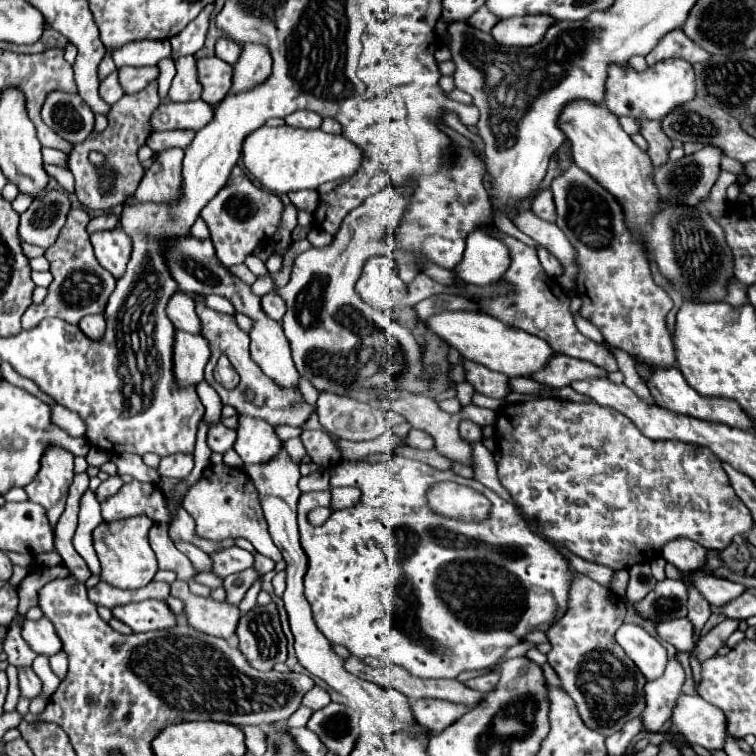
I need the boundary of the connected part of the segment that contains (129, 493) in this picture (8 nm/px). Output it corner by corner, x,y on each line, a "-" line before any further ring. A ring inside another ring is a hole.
130,482
124,484
112,498
106,498
100,502
104,520
122,520
132,518
134,514
146,514
154,522
168,522
168,508
162,492
156,484
144,484
144,482

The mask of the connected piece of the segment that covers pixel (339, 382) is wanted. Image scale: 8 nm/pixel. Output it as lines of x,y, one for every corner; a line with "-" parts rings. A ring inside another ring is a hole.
410,180
406,186
388,184
370,196
344,218
330,246
302,252
294,260
290,282
278,288
278,294
286,302
282,326
290,340
296,370
318,394
332,392
366,404
378,404
380,398
398,390
422,396
430,394
430,380
422,366
422,350
412,332
388,314
364,304
354,290
364,260
374,254
390,254
384,236
400,224
414,190
416,180

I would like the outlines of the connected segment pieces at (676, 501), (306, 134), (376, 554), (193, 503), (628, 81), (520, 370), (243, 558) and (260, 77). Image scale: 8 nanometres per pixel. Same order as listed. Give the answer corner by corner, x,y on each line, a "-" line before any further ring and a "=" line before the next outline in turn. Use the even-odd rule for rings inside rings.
546,398
546,400
534,400
534,402
522,402
522,404
504,404
498,410
494,434
496,434
496,446
500,450
498,478
500,478
502,486
512,494
514,502
522,508
522,512
526,516
538,520
538,528
546,538
566,546
570,552
574,552
576,556
580,556
584,560
604,564
612,570
630,568
640,562
650,562
650,560
658,558
658,554
666,542
676,540
676,538
690,538
690,540
702,544
706,550
722,552
726,546
730,546
730,542
736,534
744,534
754,524
750,510
744,506
744,502
732,490
730,480
728,480
726,472
722,470
722,462
712,454
712,450
708,450
704,446
686,444
680,440
656,440
654,442
654,440
646,438
632,424
632,420
628,420
624,414
620,414
612,408
602,408
596,402
570,402
570,400
560,400
560,398
=
262,126
250,132
242,144
242,164
262,184
262,188
274,194
288,194
292,190
312,188
320,184
354,176
362,164
362,150
348,142
342,134
332,136
318,130
304,130
292,126
=
394,456
388,462
340,462
330,470
330,486
356,486
360,488
362,496
360,502
352,508
344,508
344,510
332,510
330,518
322,524
322,526
312,526
308,522
308,512
316,506
330,506
330,490
322,490
322,492
306,492
300,496
298,502
298,528
300,528
300,544
308,556
308,570
304,574
304,594
312,606
314,612
314,622
318,626
318,630
322,634
326,634
326,638
334,644
346,646
350,650
350,654
358,656
358,658
380,658
386,660
388,664
396,664
396,666
404,666
410,674
418,676
418,678
456,678
460,672
464,670
486,670
490,666
494,666
498,662
498,658
514,644
518,644
528,632
536,630
536,626
546,626
546,624
554,624
556,620
560,620
566,612
566,600
568,600
568,588
572,584
572,566
570,562
546,540
538,538
536,534
530,532
528,524
524,522
524,518
518,514
518,510
504,502
500,496
496,496
492,490
488,490
484,484
480,484
478,480
466,480
456,476
454,472
440,472
424,462
418,460
410,460
410,458
402,458
402,456
-
436,482
458,482
458,484
466,484
470,488
474,488
476,492
484,494
490,502
490,514
486,520
482,522
460,522
460,520
450,520
442,514
432,512
432,508
426,502
426,494
430,490
430,486
434,486
=
222,466
220,472
206,468
202,478
188,490
184,498
184,510
196,522
196,536
212,542
222,542
226,538
246,538
262,556
272,558
274,562
282,560
282,554
278,554
278,548
268,534
258,490
252,486
248,474
244,474
240,468
232,470
230,466
=
668,58
654,66
648,66
644,72
636,72
630,66
610,66
606,78
606,96
604,104
616,116
632,116
636,120
646,116
666,116
676,106
692,100
696,96
694,70
690,62
682,58
=
446,310
432,314
426,322
426,328
432,330
436,336
440,336
448,346
456,348
466,360
478,362
490,370
498,370
506,376
528,376
536,370
542,370
550,356
554,354
552,348
534,334
528,334
524,330
516,330
512,326
502,324
500,320
482,314
482,312
470,312
470,310
-
486,356
486,358
482,358
=
238,546
232,548
220,548
210,554
212,558
212,574
218,578
226,578
230,574
242,572
246,568
252,568
254,556
248,550
242,550
=
244,44
238,64
234,66
232,88
228,94
236,94
238,90
250,90
252,86
260,86
272,74
272,58
262,44

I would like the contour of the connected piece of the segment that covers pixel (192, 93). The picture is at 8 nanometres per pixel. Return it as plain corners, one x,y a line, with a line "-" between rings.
184,56
176,62
176,76
168,98
172,102
192,102
200,98
200,82
196,78
196,58

